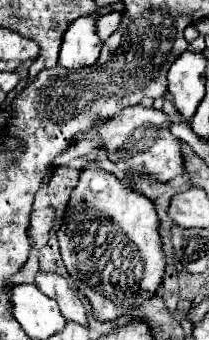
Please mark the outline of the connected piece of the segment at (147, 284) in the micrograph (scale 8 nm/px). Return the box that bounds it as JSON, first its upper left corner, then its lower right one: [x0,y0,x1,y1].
[57,161,165,321]

